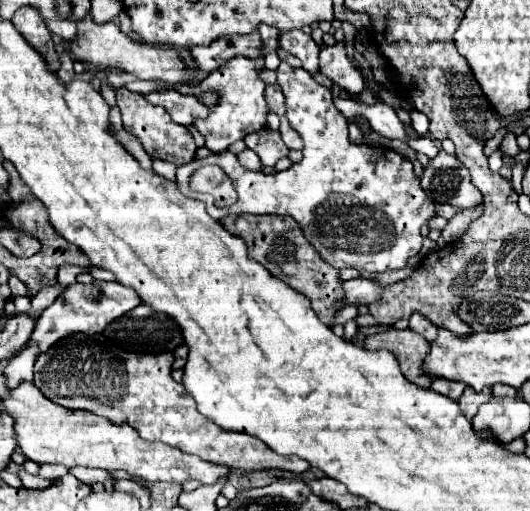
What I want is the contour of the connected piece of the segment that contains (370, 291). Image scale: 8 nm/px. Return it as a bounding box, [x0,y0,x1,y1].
[343,279,383,305]

